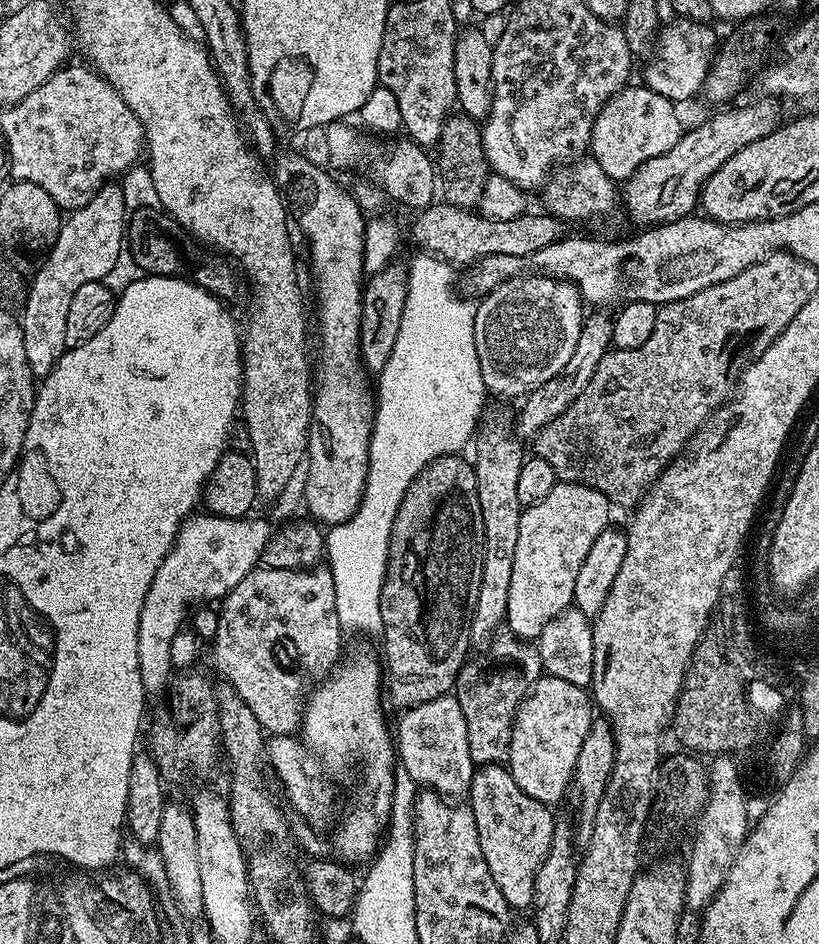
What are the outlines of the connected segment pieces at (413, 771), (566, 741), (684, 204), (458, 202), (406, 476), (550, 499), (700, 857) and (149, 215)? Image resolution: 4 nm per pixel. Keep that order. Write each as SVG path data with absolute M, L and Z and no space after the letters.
M455 695L439 696L430 702L424 702L416 708L405 708L399 713L400 721L394 724L395 745L402 770L421 789L431 790L445 798L460 798L472 785L474 765L470 758L470 742L466 734L466 718L462 718L462 706L458 706Z
M541 675L514 718L510 754L506 761L514 782L518 782L530 798L556 806L563 796L569 795L574 766L593 719L594 701L588 688L579 688L574 682L565 682L562 678Z
M772 98L759 99L753 104L746 105L745 108L734 108L730 112L724 112L728 110L717 111L720 112L717 116L702 121L697 128L692 128L689 132L687 129L680 135L678 142L674 142L674 146L670 146L670 150L666 150L666 154L652 158L650 162L642 165L629 180L623 181L622 204L623 207L624 204L628 207L633 222L640 224L636 226L668 224L672 220L680 220L683 216L689 215L697 207L700 190L704 187L704 183L708 181L710 174L714 174L714 170L718 170L718 166L722 166L722 162L734 158L734 154L738 154L738 150L742 150L742 146L750 146L750 142L758 142L758 138L762 138L776 129L778 126L777 101Z
M463 114L449 116L443 124L436 151L437 181L443 201L459 208L475 209L490 175L488 160L485 158L483 131L479 123Z
M428 254L416 255L420 256L414 257L408 264L408 293L406 310L402 310L402 330L398 330L398 342L394 342L390 362L386 362L384 369L378 373L380 389L377 387L374 392L368 473L360 505L349 520L331 525L324 538L326 566L334 578L334 606L338 610L340 627L347 631L349 628L352 632L382 633L380 599L388 569L390 534L398 508L402 506L402 498L427 464L443 456L463 453L467 444L469 447L470 441L477 435L481 423L480 410L486 397L474 342L476 304L463 300L456 293L452 283L456 280L457 269L453 265Z
M558 482L554 486L554 490L550 490L550 494L546 494L546 498L542 498L542 502L529 504L521 511L518 522L518 547L514 550L514 575L510 577L510 602L506 617L506 628L511 635L519 636L525 642L535 641L542 634L544 627L554 618L558 618L558 614L567 612L569 608L573 607L574 582L578 582L578 570L582 570L582 562L586 562L586 554L590 554L590 546L594 546L598 534L602 534L602 530L609 527L608 508L610 509L610 501L602 493L594 491L593 488L588 488L584 484Z
M728 754L713 755L707 765L708 800L699 817L696 841L692 844L692 853L688 856L688 864L686 863L684 902L689 909L703 910L716 897L750 831L750 821L747 818L747 800L750 796L740 785L740 768L732 760L735 759Z
M142 208L133 211L126 222L126 246L128 253L135 260L145 275L153 276L187 276L193 277L196 268L204 268L203 259L207 253L199 247L197 243L179 223L160 208Z

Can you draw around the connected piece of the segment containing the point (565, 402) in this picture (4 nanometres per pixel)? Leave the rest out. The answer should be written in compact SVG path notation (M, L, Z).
M604 314L596 315L600 316L589 315L585 319L584 329L580 331L578 338L578 346L574 346L574 354L570 354L570 362L566 362L564 369L554 378L550 378L550 382L538 386L538 390L529 392L523 397L521 404L524 405L521 406L520 413L516 416L516 424L514 423L514 432L517 437L536 437L547 424L554 422L554 418L562 415L579 398L582 390L586 390L586 386L590 386L594 378L594 370L598 370L598 362L602 362L604 355L613 347L613 321L604 317Z

